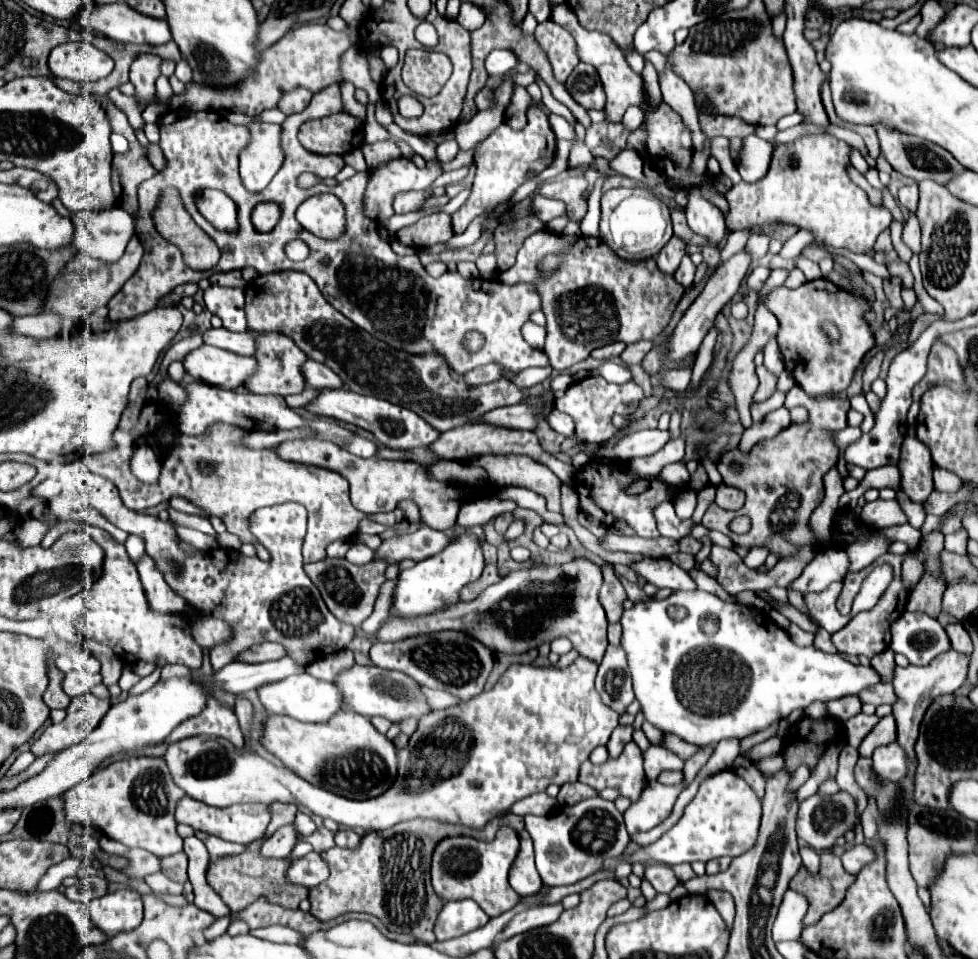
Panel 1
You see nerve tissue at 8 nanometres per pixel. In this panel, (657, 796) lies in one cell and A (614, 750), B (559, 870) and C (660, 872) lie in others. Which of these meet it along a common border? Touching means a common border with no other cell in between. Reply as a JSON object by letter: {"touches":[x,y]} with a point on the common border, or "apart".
{"A":"apart","B":{"touches":[625,825]},"C":"apart"}

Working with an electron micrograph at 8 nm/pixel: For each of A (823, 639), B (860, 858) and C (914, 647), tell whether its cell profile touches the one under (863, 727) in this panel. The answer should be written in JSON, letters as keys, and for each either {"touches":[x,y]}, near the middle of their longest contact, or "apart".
{"A":"apart","B":"apart","C":"apart"}

